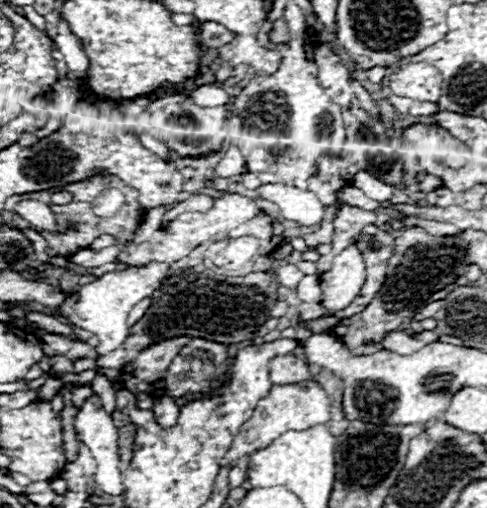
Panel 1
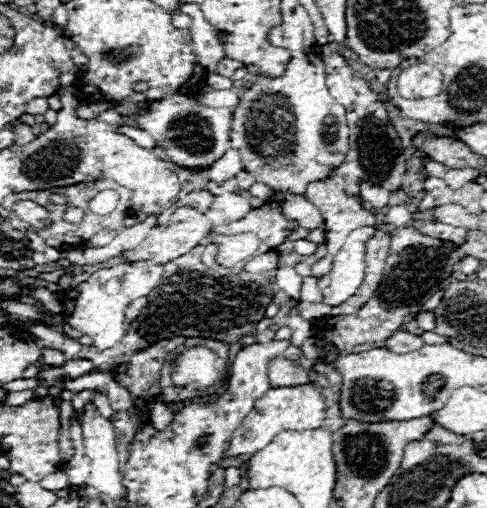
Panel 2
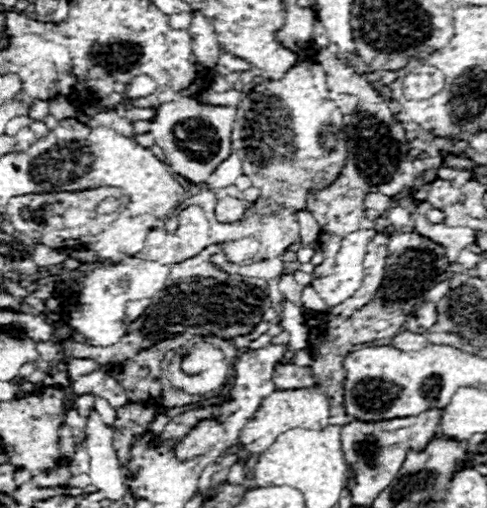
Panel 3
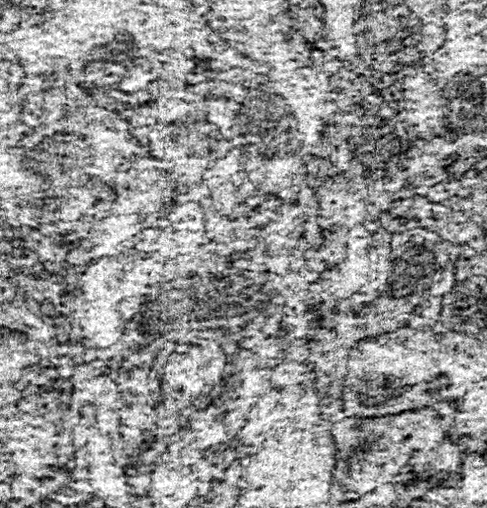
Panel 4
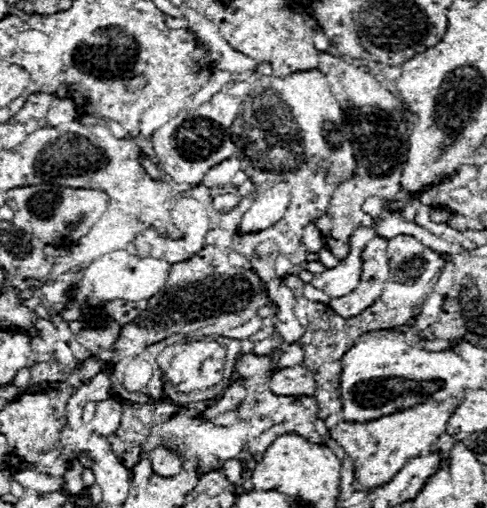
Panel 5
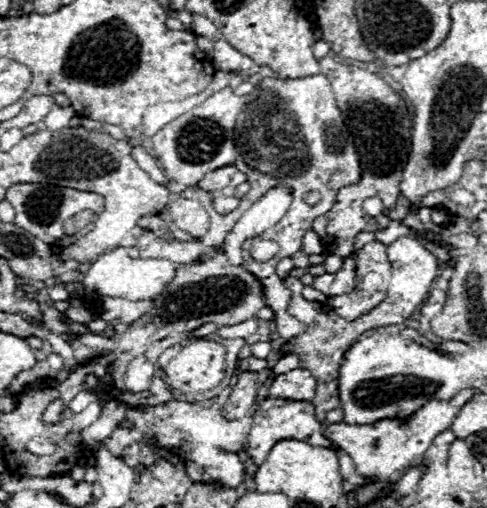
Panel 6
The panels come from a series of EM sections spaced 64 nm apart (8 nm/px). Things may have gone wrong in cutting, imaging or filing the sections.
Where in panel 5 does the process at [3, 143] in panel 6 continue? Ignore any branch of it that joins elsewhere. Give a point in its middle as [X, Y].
[17, 135]

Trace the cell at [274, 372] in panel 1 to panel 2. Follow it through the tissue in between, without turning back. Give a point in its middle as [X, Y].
[281, 372]

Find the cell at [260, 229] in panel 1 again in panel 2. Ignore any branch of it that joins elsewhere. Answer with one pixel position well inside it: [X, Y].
[270, 226]

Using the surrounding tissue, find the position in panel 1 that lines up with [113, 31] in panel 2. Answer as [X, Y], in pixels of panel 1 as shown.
[109, 30]

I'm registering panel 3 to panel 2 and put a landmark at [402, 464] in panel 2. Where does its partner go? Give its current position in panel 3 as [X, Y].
[404, 465]

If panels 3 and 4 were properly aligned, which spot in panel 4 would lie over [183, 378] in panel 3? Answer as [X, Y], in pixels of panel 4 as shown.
[182, 378]

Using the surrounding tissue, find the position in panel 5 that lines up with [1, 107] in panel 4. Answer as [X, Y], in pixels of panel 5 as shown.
[6, 111]

